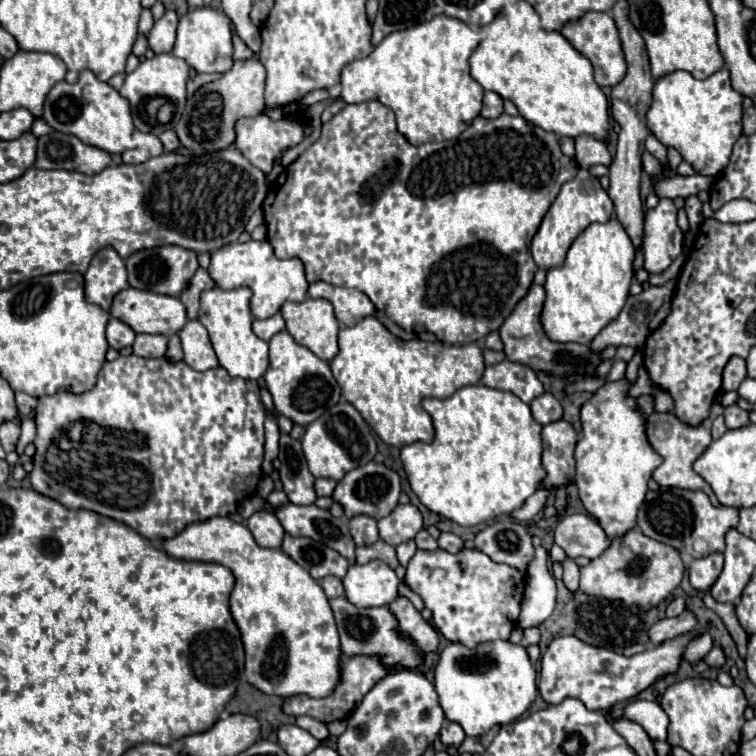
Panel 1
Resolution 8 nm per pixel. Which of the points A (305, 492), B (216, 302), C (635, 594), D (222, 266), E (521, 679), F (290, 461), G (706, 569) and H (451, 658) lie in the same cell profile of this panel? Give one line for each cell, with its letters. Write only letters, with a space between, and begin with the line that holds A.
A F
B
C
D
E H
G

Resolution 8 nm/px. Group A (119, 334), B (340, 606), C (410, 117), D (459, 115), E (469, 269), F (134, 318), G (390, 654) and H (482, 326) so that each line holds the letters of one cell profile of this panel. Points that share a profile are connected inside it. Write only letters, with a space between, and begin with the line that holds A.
A
B G
C D
E H
F

